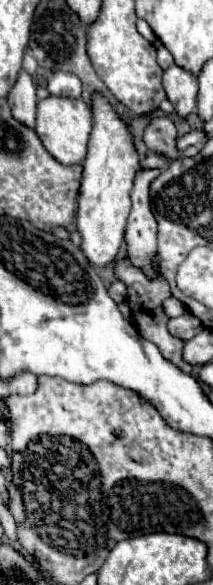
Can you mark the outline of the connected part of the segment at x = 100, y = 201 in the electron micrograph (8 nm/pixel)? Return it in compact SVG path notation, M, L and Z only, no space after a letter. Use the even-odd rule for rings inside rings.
M92 92L92 114L94 130L90 134L88 156L84 162L76 226L82 236L82 250L88 260L94 266L106 266L116 260L124 238L126 220L130 214L130 192L140 170L140 154L134 146L134 136L128 130L128 124L100 92Z

